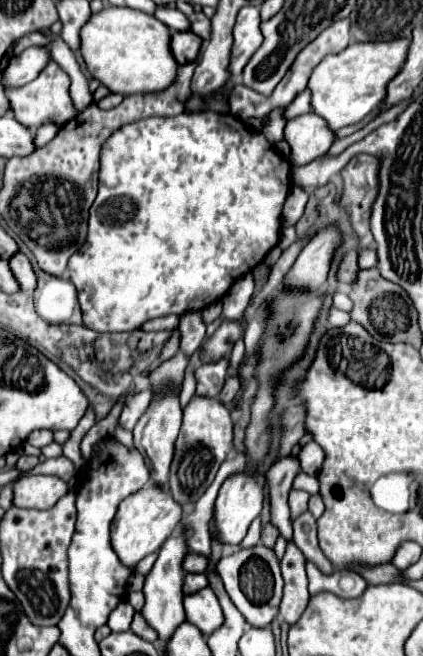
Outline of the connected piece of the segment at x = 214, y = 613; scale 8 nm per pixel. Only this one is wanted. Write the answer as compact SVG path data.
M211 587L183 597L187 621L193 623L205 637L209 637L219 625L223 625L223 611Z

